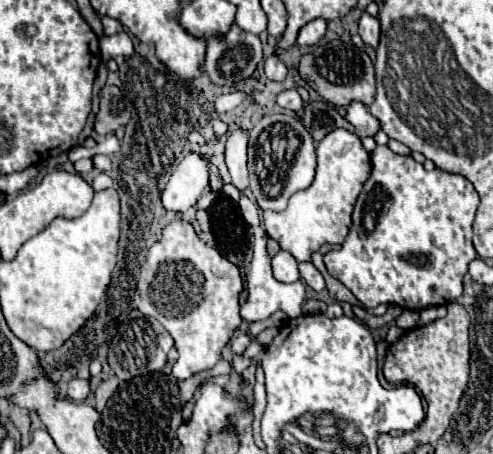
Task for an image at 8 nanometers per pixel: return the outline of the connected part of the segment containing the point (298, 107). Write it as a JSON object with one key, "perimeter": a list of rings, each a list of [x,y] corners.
{"perimeter":[[[287,89],[287,91],[279,93],[277,95],[277,105],[283,107],[283,109],[289,109],[289,111],[295,111],[295,113],[303,111],[303,99],[297,93],[297,89]]]}

